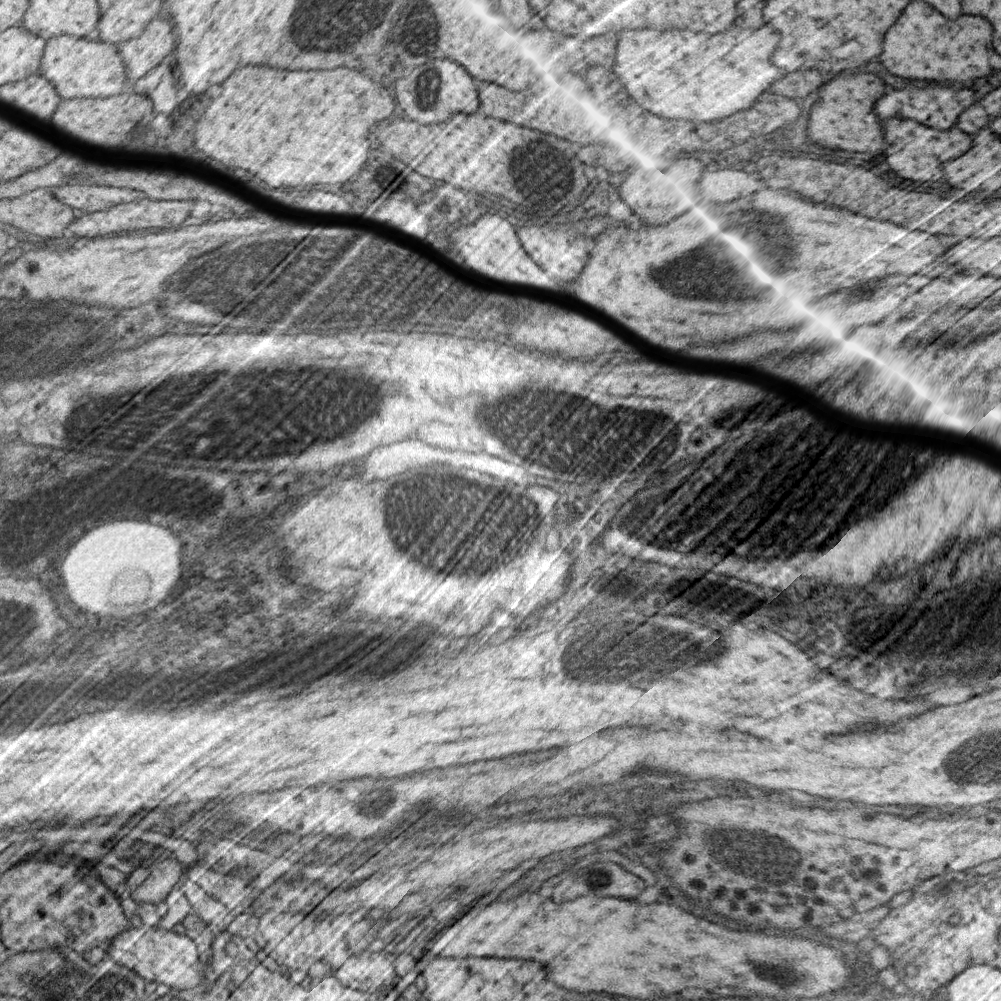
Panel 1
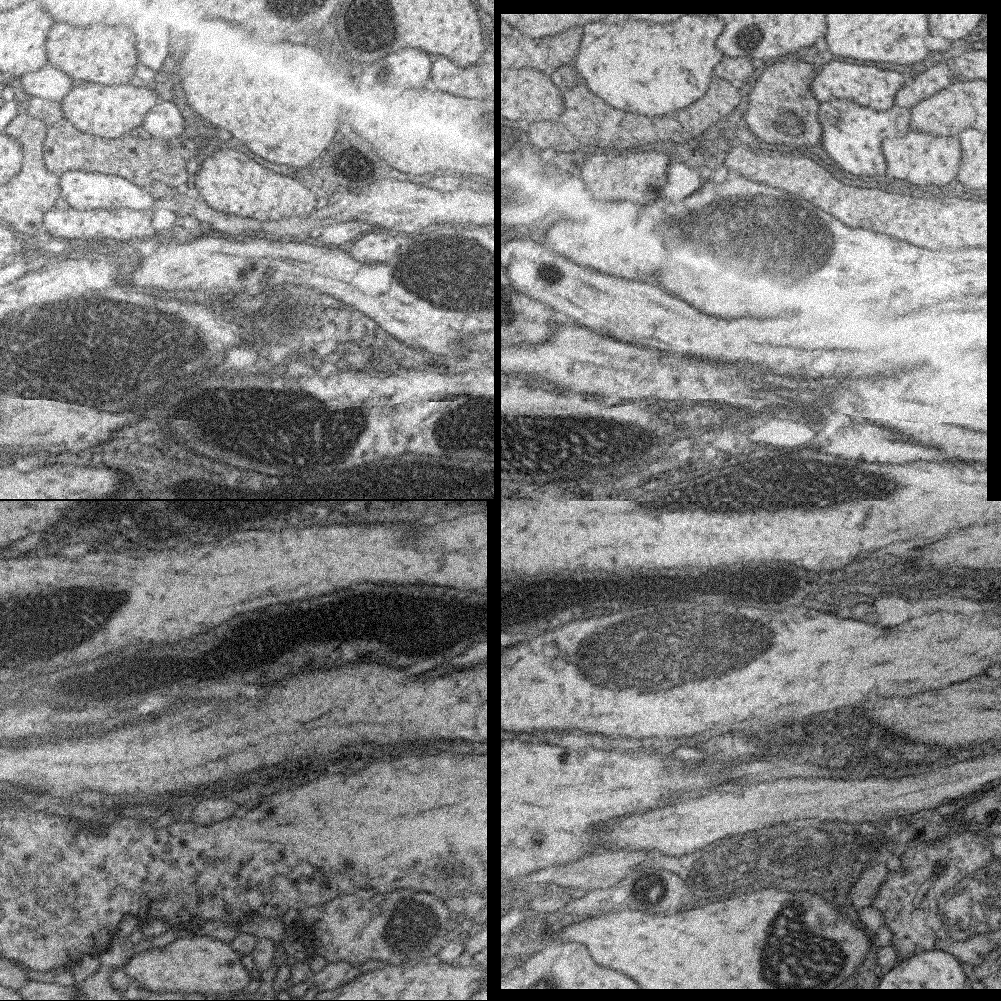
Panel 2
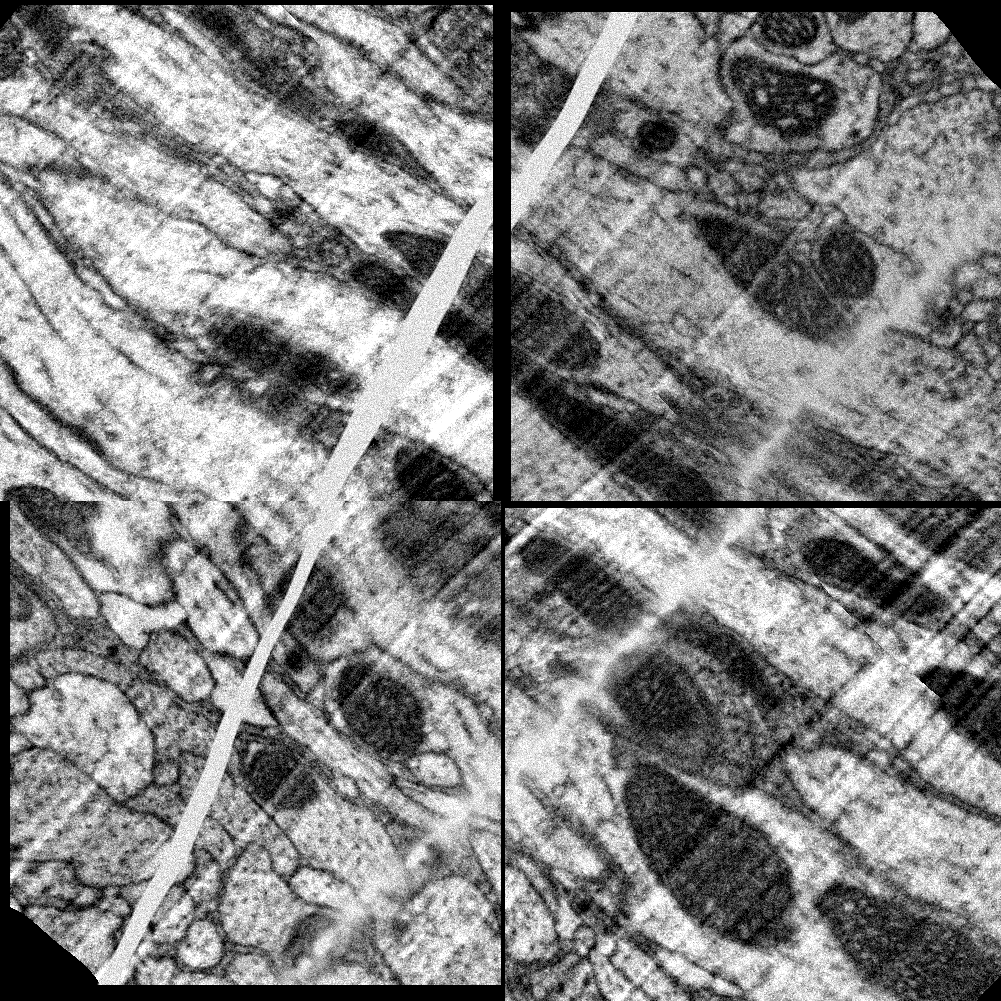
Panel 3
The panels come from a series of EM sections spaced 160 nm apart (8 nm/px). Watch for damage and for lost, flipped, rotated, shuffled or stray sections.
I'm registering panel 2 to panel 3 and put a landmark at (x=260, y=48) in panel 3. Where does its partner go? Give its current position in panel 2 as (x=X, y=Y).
(x=1000, y=717)

